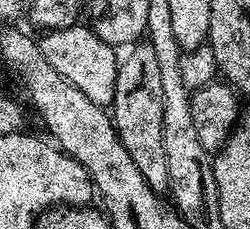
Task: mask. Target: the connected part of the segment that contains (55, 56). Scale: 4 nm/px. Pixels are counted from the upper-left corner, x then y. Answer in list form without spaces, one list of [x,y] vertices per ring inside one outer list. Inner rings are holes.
[[[77,24],[61,30],[50,30],[41,33],[39,46],[46,61],[70,84],[78,88],[94,104],[108,108],[112,105],[114,84],[116,83],[117,51],[106,40],[98,40],[91,25]]]

